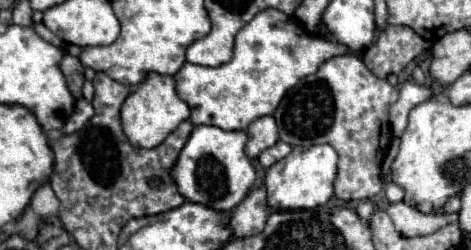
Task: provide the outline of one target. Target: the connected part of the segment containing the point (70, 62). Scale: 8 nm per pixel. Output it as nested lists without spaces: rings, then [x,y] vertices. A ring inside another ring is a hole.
[[[64,55],[62,63],[60,63],[60,69],[68,81],[68,87],[72,91],[72,95],[76,99],[82,97],[82,83],[84,83],[84,65],[80,63],[78,57],[72,57],[72,55]]]

